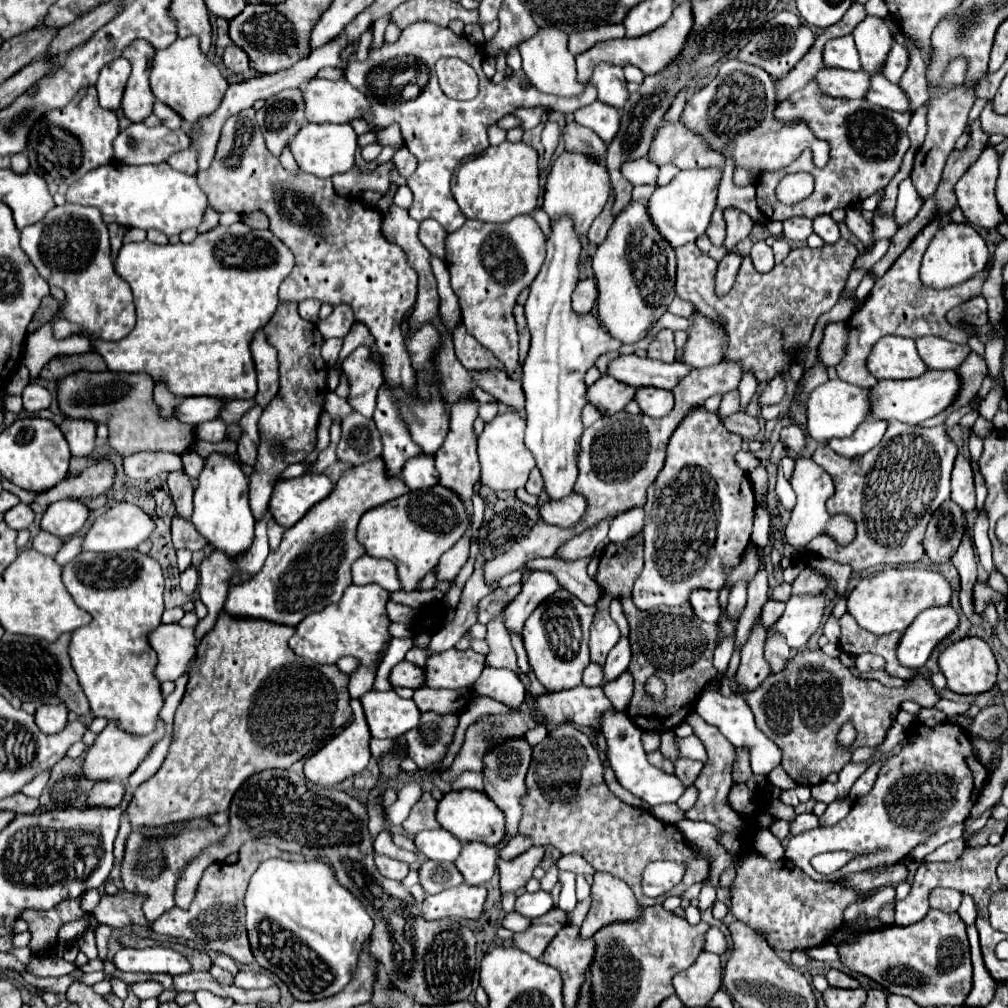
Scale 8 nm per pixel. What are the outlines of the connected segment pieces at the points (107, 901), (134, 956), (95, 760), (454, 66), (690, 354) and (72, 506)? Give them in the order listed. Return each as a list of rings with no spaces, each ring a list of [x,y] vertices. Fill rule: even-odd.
[[[117,892],[115,896],[103,896],[99,906],[93,910],[97,922],[109,926],[143,924],[143,896],[133,892]]]
[[[121,948],[113,964],[123,972],[166,973],[172,976],[191,972],[189,961],[171,948]]]
[[[159,718],[157,720],[157,726],[151,734],[145,734],[145,736],[135,736],[131,732],[125,732],[117,720],[111,720],[107,724],[107,728],[97,736],[95,744],[87,750],[87,756],[85,756],[85,766],[83,766],[83,772],[87,778],[91,780],[113,780],[113,778],[129,778],[137,766],[145,760],[145,756],[151,752],[151,748],[165,736],[165,722]]]
[[[441,58],[435,64],[441,90],[455,100],[471,100],[477,96],[475,70],[458,58]]]
[[[693,314],[687,334],[689,338],[683,354],[685,364],[693,368],[705,368],[723,360],[727,352],[727,332],[709,316]]]
[[[59,500],[47,506],[41,518],[41,530],[65,540],[75,536],[83,528],[87,518],[89,518],[89,508],[85,502]]]

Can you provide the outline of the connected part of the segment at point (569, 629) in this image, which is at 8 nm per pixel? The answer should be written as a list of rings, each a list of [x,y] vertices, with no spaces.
[[[557,590],[549,600],[541,602],[527,618],[523,628],[525,650],[537,680],[549,690],[565,690],[581,684],[581,674],[589,666],[589,628],[593,624],[595,606],[585,606],[567,590]]]

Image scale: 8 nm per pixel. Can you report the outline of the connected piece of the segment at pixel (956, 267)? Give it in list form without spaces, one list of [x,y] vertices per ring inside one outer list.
[[[949,222],[937,230],[933,240],[929,242],[923,262],[921,262],[921,280],[925,286],[947,288],[965,282],[973,274],[981,272],[989,262],[989,250],[985,240],[977,234],[977,230],[965,222]]]

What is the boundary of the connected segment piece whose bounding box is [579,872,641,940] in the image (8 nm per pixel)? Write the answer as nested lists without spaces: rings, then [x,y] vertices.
[[[595,872],[593,880],[593,916],[587,916],[583,922],[579,934],[581,940],[591,938],[597,932],[597,928],[603,928],[605,924],[617,920],[639,920],[641,916],[641,908],[623,880],[605,872]]]

